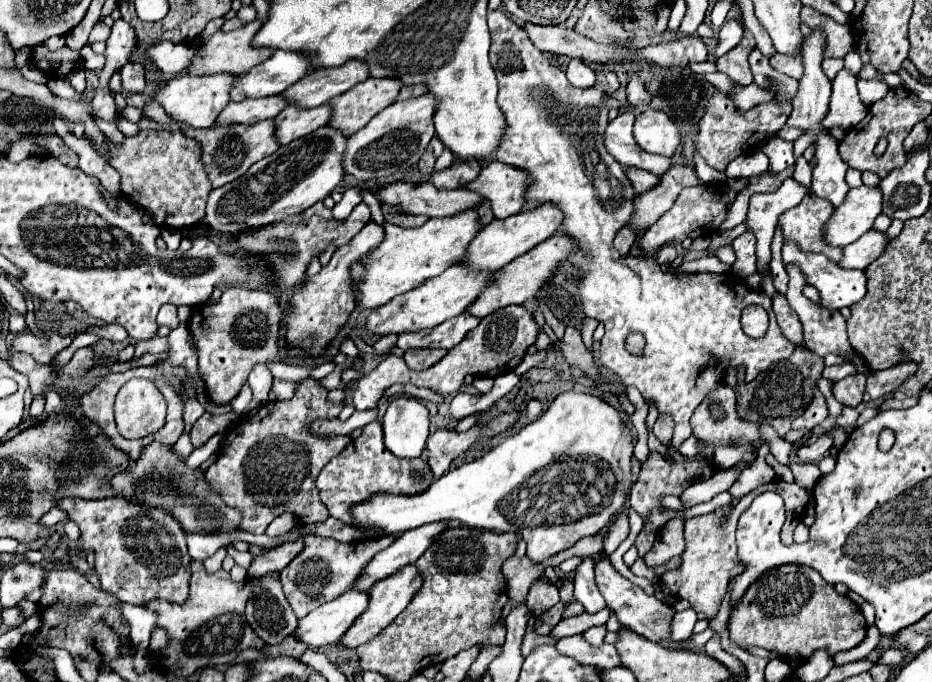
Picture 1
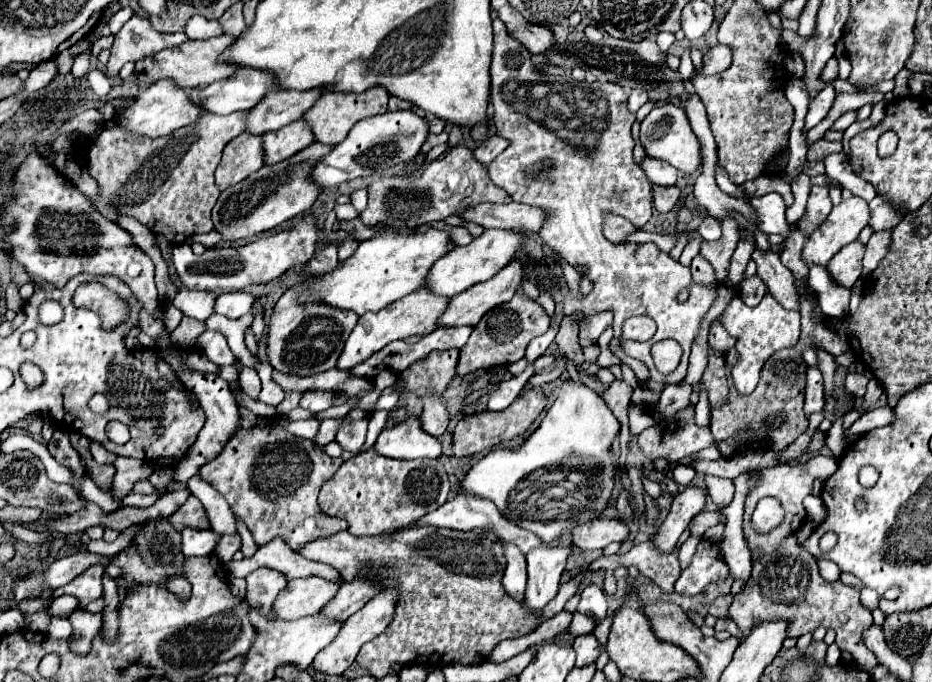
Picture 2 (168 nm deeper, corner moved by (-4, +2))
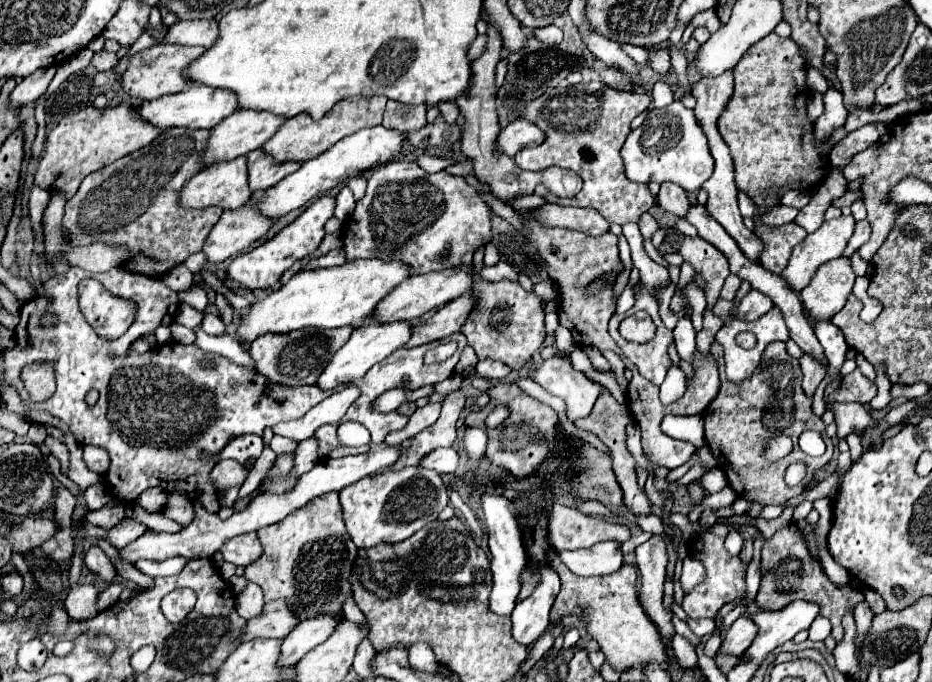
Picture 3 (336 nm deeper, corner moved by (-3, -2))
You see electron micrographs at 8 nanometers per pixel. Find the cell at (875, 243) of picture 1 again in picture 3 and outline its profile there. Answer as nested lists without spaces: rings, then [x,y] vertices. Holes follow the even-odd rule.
[[[840,256],[822,264],[812,282],[800,292],[804,310],[816,320],[830,320],[846,304],[856,274],[850,266],[850,258]]]

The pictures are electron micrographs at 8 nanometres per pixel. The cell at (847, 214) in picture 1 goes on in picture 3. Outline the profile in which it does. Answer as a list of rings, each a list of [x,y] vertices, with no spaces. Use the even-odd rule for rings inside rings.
[[[840,216],[834,220],[826,220],[816,232],[808,234],[808,238],[792,250],[790,262],[782,272],[794,292],[806,288],[816,274],[818,266],[842,256],[846,242],[854,232],[854,216]]]

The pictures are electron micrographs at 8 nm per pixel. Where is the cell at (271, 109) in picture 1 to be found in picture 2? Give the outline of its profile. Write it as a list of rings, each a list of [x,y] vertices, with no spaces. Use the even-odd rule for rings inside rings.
[[[235,112],[229,116],[199,114],[197,122],[183,126],[163,138],[135,138],[119,128],[103,130],[91,150],[87,172],[99,184],[99,196],[89,198],[93,208],[99,210],[109,222],[117,224],[119,216],[133,216],[143,226],[147,226],[155,236],[165,236],[169,244],[183,244],[193,234],[205,234],[213,230],[211,210],[219,198],[219,188],[213,182],[213,172],[221,160],[221,152],[227,142],[245,130],[245,112]]]

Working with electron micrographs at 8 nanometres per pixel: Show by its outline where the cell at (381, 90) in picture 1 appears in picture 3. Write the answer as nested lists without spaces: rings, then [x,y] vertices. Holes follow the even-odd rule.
[[[358,96],[358,98],[346,98],[342,102],[338,102],[330,114],[326,114],[326,118],[314,122],[314,118],[310,118],[310,114],[298,114],[298,118],[290,118],[290,122],[284,122],[284,126],[262,146],[264,152],[272,154],[274,160],[278,162],[286,162],[286,160],[310,160],[316,158],[318,154],[326,152],[330,146],[334,146],[338,140],[342,140],[348,134],[354,134],[362,128],[370,128],[382,122],[382,114],[384,114],[384,106],[386,106],[386,96]]]

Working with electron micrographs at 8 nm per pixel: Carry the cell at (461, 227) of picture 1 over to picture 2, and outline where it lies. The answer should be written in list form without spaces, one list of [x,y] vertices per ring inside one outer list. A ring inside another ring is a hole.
[[[429,228],[425,234],[379,234],[359,244],[351,258],[339,262],[331,272],[313,274],[305,280],[305,290],[299,294],[299,304],[321,302],[331,308],[351,310],[359,316],[365,312],[377,312],[391,302],[419,290],[423,286],[423,278],[427,278],[427,270],[431,270],[433,262],[447,254],[449,234],[443,230]]]

